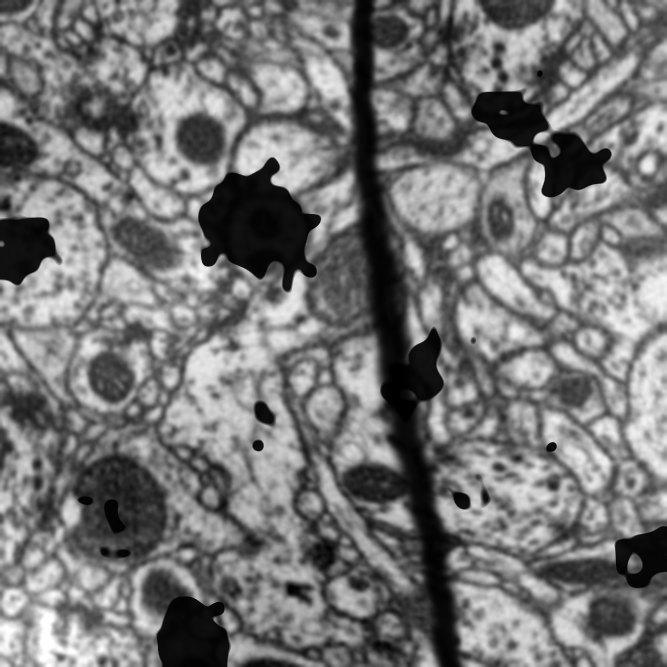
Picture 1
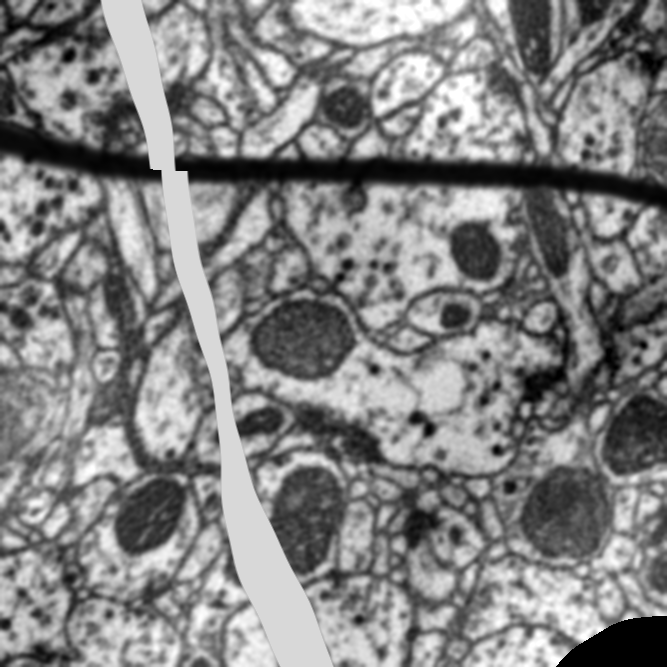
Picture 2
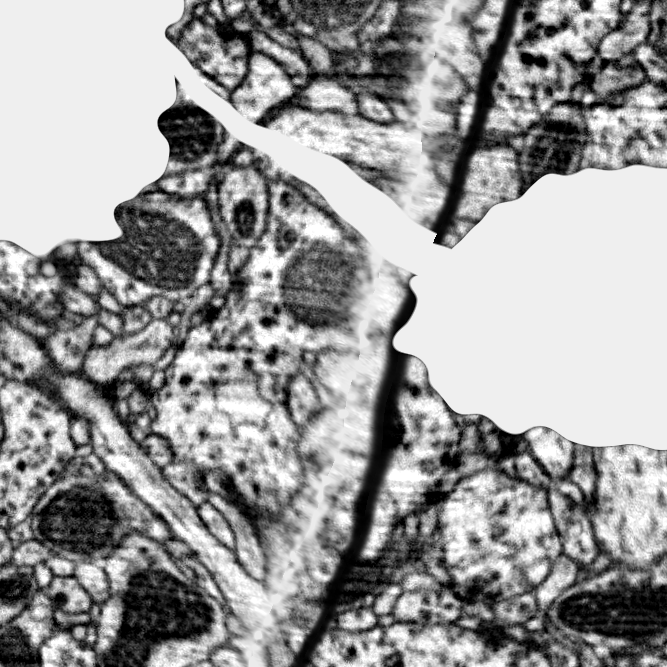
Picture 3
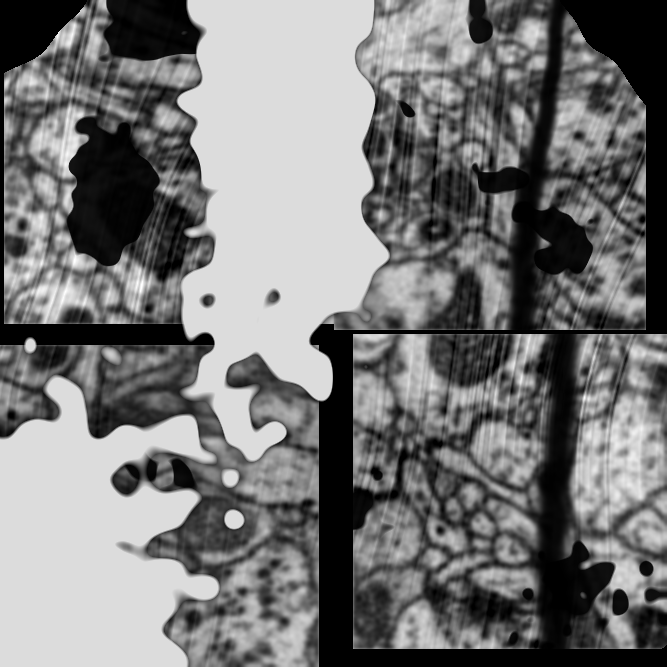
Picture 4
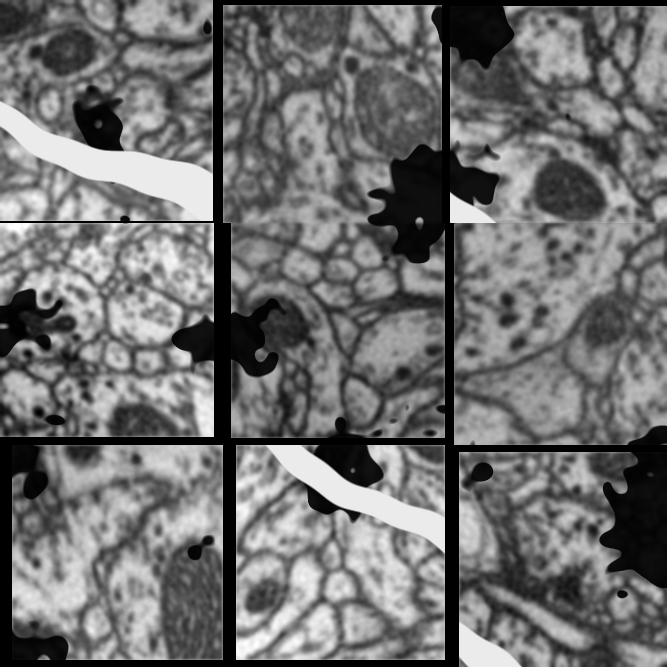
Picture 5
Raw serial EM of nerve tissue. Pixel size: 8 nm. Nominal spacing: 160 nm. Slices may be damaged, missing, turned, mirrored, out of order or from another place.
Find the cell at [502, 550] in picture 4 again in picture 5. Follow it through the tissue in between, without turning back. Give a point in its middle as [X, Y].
[376, 285]

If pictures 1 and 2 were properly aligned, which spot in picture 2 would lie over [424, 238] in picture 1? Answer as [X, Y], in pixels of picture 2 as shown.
[247, 191]

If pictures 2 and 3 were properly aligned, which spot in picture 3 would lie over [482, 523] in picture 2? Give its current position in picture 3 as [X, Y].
[104, 432]

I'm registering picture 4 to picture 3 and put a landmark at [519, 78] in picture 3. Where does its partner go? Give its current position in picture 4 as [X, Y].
[269, 632]

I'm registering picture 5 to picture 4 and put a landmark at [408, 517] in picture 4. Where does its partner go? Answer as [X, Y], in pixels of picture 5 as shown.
[513, 425]

